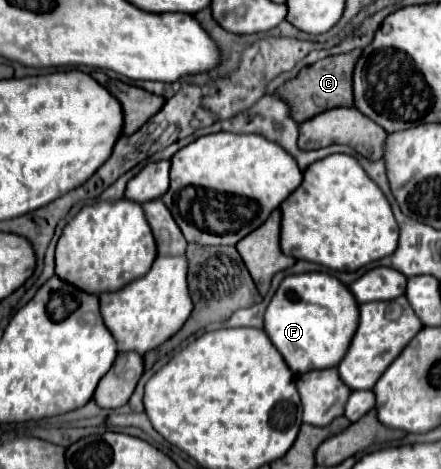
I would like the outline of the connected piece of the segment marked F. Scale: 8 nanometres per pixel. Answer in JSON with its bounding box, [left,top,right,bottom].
[265,271,359,373]

